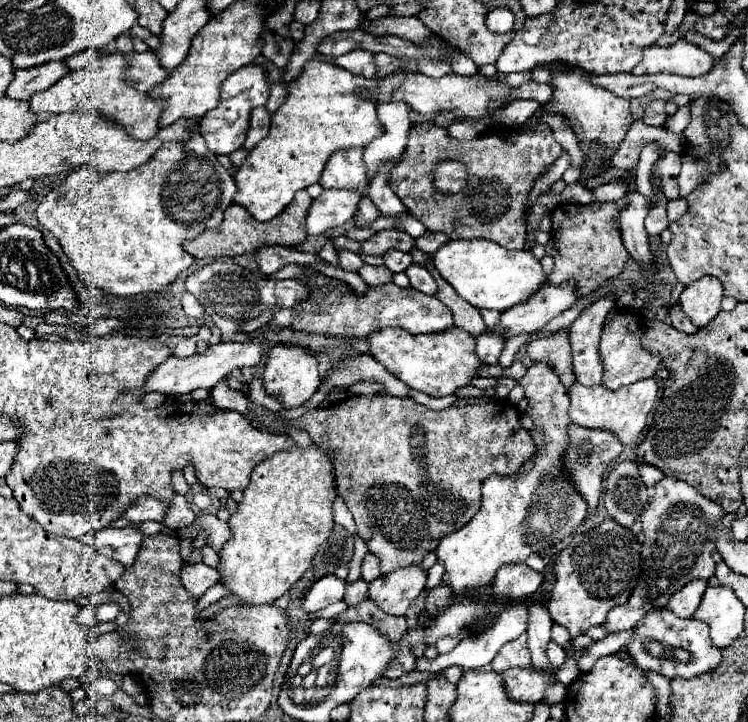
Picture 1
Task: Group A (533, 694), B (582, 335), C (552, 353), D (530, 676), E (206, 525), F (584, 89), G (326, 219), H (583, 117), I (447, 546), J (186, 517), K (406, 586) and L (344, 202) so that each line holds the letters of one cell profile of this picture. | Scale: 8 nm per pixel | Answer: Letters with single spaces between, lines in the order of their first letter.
A D
B
C
E
F H
G L
I
J
K

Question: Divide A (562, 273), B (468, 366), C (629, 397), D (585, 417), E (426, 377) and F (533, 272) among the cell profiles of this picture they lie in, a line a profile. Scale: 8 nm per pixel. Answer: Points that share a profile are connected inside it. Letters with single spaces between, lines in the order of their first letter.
A
B E
C D
F

